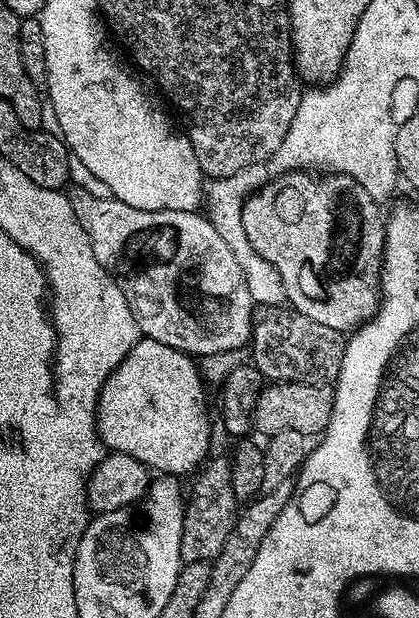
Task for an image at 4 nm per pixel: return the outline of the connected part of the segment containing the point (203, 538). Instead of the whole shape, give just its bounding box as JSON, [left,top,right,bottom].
[180,455,240,562]

